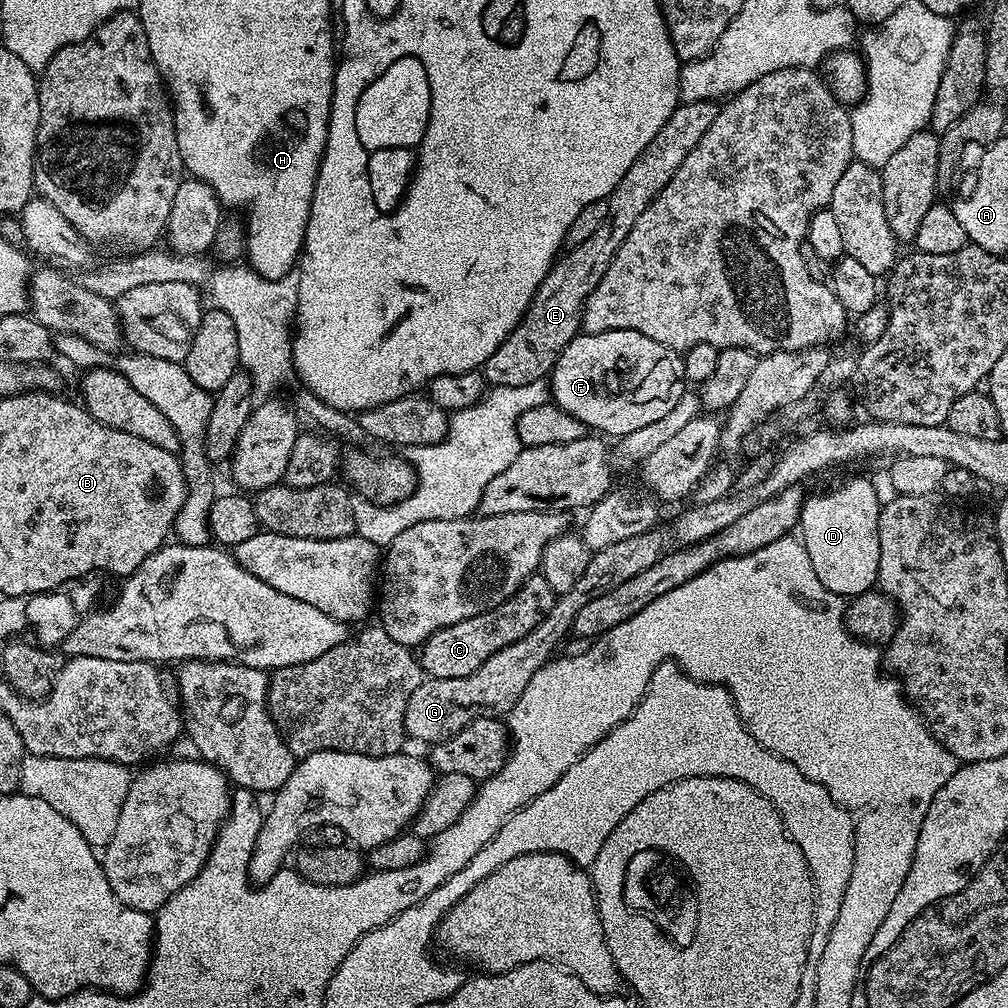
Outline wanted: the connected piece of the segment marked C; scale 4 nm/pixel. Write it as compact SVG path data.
M543 574L532 576L506 602L494 606L494 610L486 610L482 614L474 614L474 618L466 618L462 622L454 622L450 626L440 628L418 648L418 659L423 671L431 679L462 678L466 674L474 674L486 658L498 654L510 642L518 642L534 630L550 614L556 605L557 593L550 590L550 582L546 582Z

